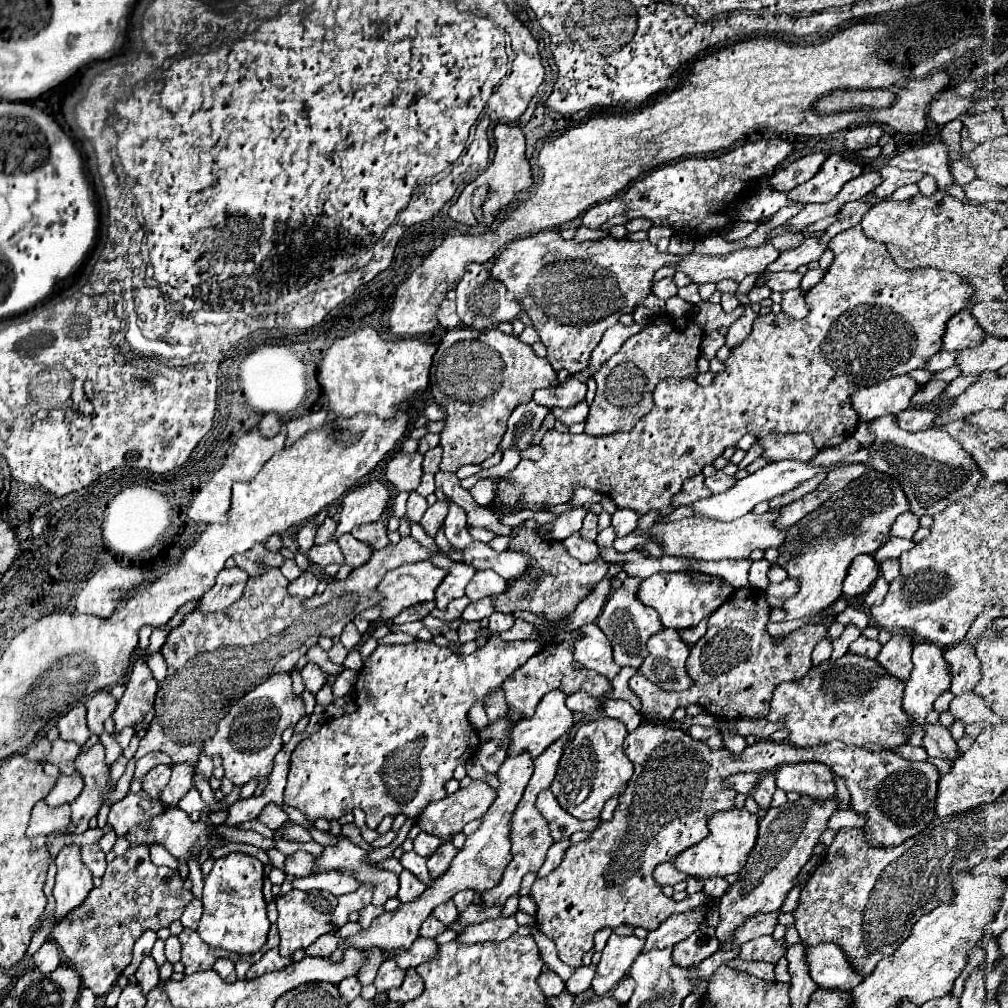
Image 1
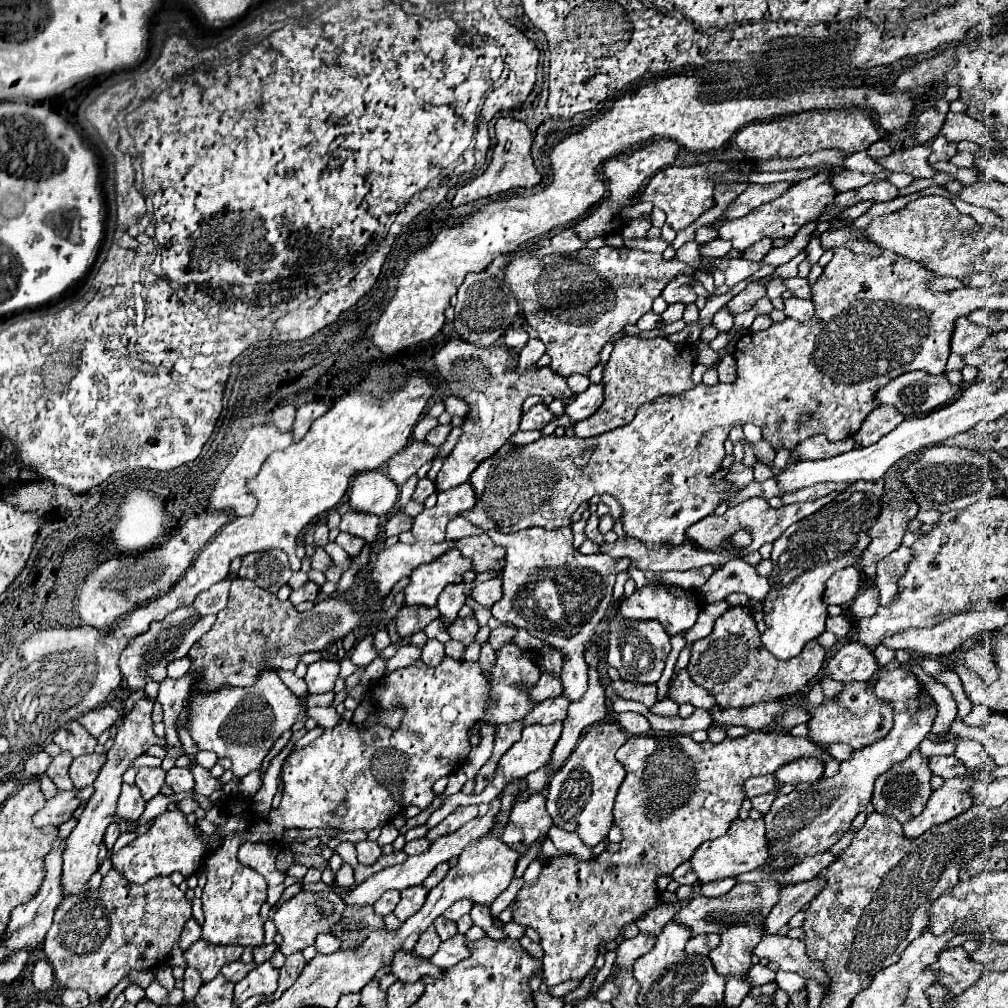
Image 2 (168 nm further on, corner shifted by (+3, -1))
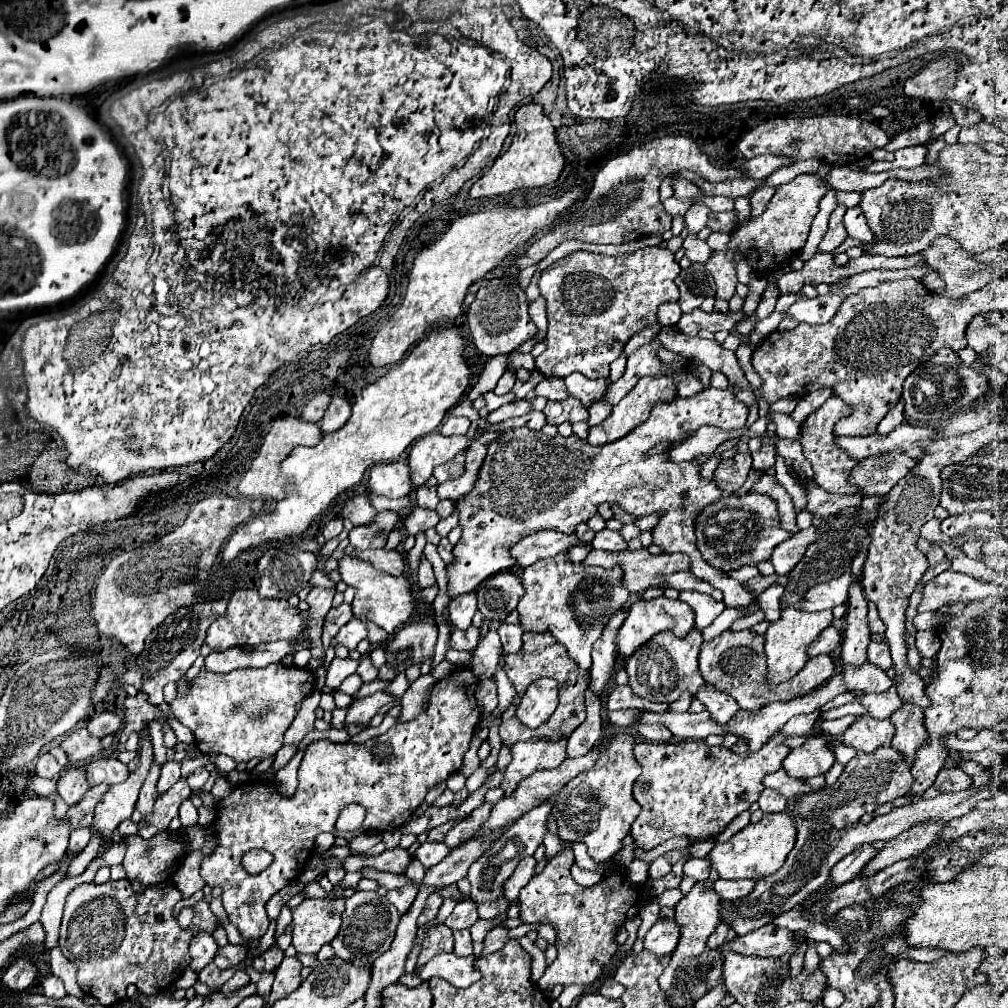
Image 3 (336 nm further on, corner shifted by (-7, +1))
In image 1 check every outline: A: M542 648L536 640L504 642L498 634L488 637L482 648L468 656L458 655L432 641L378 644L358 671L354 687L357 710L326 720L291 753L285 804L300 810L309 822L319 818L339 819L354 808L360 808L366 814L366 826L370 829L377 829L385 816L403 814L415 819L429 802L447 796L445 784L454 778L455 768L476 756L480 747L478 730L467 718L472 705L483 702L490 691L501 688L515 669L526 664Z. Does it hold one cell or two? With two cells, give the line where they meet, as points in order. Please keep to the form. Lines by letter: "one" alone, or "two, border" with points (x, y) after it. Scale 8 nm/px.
A: one

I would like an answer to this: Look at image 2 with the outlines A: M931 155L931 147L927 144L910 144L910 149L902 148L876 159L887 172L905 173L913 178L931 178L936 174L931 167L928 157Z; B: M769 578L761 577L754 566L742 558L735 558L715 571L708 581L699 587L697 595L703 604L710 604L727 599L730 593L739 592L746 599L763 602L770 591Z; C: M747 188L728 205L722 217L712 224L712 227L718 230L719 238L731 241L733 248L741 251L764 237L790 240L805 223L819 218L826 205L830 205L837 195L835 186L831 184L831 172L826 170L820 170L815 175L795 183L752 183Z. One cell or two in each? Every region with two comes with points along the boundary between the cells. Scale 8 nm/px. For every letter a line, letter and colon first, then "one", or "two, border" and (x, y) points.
A: one
B: one
C: two, border (791, 183), (775, 198), (760, 203), (736, 219), (726, 220), (719, 230)

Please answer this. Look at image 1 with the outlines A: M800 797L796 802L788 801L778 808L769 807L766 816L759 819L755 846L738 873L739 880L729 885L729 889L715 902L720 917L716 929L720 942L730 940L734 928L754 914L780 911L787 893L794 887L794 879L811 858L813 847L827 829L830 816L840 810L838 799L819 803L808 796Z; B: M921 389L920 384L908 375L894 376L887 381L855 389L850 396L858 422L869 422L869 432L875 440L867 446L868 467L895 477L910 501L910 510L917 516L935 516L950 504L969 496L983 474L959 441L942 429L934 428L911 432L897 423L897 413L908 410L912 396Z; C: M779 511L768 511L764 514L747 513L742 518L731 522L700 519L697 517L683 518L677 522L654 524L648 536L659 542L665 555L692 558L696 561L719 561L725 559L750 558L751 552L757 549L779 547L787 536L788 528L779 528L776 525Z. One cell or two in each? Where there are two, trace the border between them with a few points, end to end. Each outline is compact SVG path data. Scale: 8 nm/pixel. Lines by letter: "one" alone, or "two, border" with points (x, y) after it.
A: one
B: two, border (895, 415), (893, 413), (886, 413), (868, 421)
C: one

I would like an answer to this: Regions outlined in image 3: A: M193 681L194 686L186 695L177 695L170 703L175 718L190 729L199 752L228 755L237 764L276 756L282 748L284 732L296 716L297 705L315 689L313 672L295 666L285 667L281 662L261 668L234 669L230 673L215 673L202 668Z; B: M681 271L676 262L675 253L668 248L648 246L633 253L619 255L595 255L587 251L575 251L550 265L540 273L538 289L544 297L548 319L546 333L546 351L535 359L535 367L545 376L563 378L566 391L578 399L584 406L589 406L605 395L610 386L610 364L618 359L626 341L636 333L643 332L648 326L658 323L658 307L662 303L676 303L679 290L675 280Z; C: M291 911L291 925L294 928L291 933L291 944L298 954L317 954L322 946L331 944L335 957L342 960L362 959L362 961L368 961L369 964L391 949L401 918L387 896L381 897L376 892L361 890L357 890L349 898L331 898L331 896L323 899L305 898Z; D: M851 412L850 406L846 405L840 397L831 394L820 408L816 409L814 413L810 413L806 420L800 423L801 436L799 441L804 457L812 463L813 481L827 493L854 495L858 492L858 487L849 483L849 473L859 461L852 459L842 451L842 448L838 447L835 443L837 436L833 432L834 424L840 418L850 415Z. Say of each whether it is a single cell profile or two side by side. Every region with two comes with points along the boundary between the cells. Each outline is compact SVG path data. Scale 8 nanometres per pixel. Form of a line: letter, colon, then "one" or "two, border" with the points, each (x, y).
A: one
B: two, border (563, 378), (575, 371), (582, 373), (587, 378), (592, 379), (601, 376), (608, 378)
C: two, border (346, 898), (340, 915), (341, 923), (338, 932), (331, 939), (331, 943)
D: one

